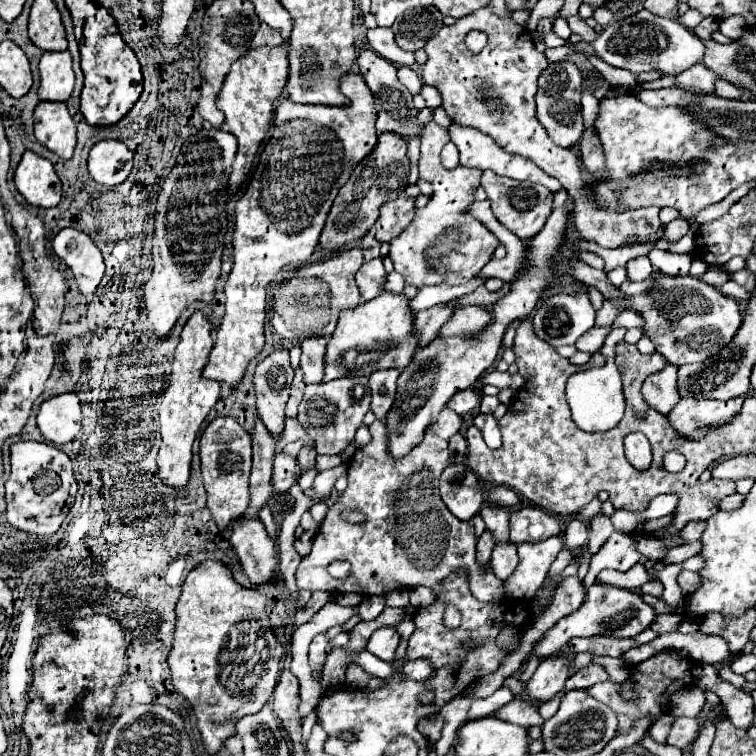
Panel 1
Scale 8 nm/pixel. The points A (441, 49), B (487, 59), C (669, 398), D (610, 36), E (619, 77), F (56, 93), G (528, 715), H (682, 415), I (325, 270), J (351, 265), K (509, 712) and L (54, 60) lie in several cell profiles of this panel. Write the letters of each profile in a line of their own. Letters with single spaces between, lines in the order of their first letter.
A B
C
D
E
F L
G K
H
I J

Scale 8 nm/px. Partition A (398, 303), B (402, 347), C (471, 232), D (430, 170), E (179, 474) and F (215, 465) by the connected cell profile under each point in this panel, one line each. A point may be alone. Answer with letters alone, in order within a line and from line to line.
A B
C D
E
F

